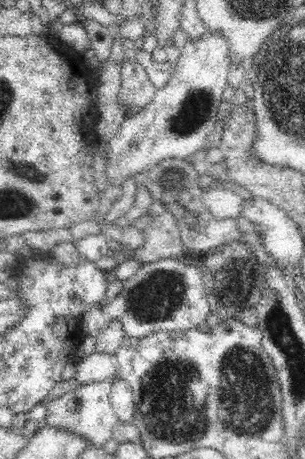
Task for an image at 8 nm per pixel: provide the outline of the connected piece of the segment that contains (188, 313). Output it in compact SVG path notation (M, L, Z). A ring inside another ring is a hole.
M183 256L143 264L133 277L124 282L124 289L116 299L109 304L107 301L99 303L81 315L79 331L83 337L96 338L101 333L101 328L113 321L121 321L126 339L142 340L161 330L170 332L198 329L212 313L203 275L202 263L185 264Z

